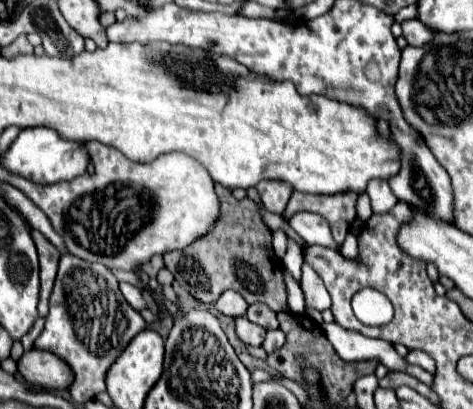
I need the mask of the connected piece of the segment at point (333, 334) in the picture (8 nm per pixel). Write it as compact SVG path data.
M322 323L322 329L324 329L328 341L332 343L332 347L336 349L336 353L340 355L340 359L344 359L344 361L370 361L370 359L374 359L374 361L382 363L388 371L408 373L426 385L430 385L430 379L434 379L422 367L406 363L394 351L394 347L382 339L364 337L358 331L348 331L348 329L340 327L338 323L328 323L328 325Z

